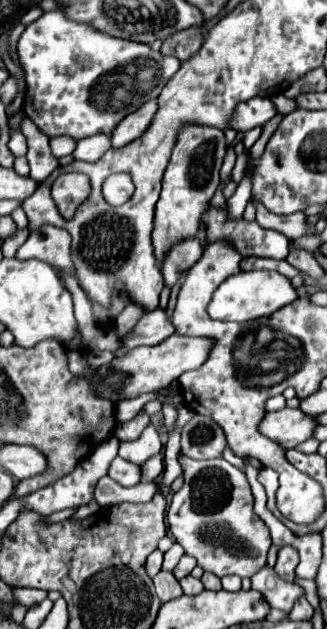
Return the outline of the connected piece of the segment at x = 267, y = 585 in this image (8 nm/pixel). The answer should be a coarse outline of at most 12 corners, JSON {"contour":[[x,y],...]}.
{"contour":[[269,567],[251,577],[269,607],[291,611],[303,589]]}

